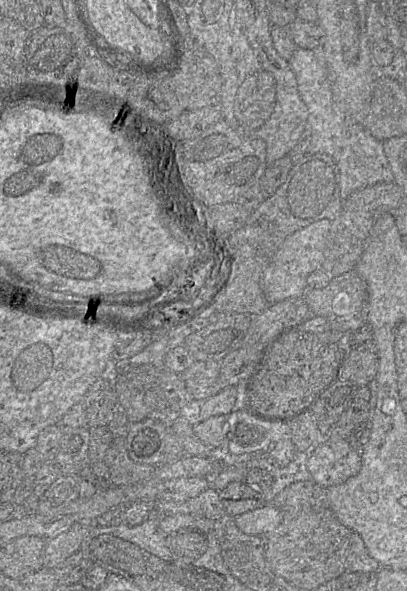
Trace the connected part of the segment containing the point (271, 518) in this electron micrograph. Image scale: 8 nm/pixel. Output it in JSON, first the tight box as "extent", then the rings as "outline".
{"extent":[235,504,282,537],"outline":[[[265,504],[235,518],[237,527],[243,533],[261,537],[274,530],[281,522],[282,513],[273,504]]]}

